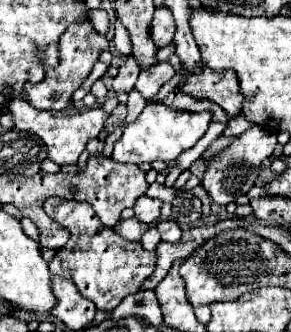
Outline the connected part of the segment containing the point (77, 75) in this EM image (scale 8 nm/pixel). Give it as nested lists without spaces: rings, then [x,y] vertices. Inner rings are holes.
[[[90,22],[68,26],[68,30],[60,38],[60,64],[54,70],[46,72],[46,80],[44,82],[40,82],[40,84],[28,84],[24,88],[30,104],[34,108],[38,108],[38,110],[54,110],[54,112],[64,110],[68,106],[72,94],[82,86],[82,82],[90,74],[92,66],[98,62],[100,52],[106,50],[106,48],[108,48],[108,40],[104,36],[100,36],[92,28]]]

